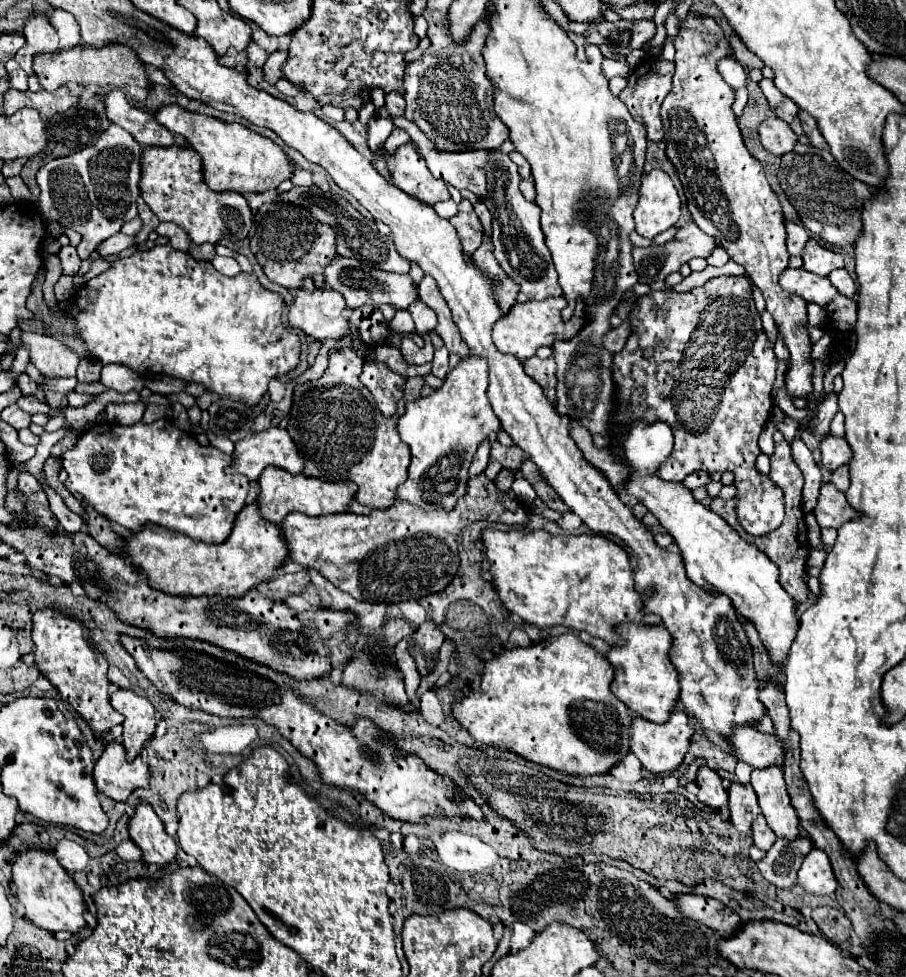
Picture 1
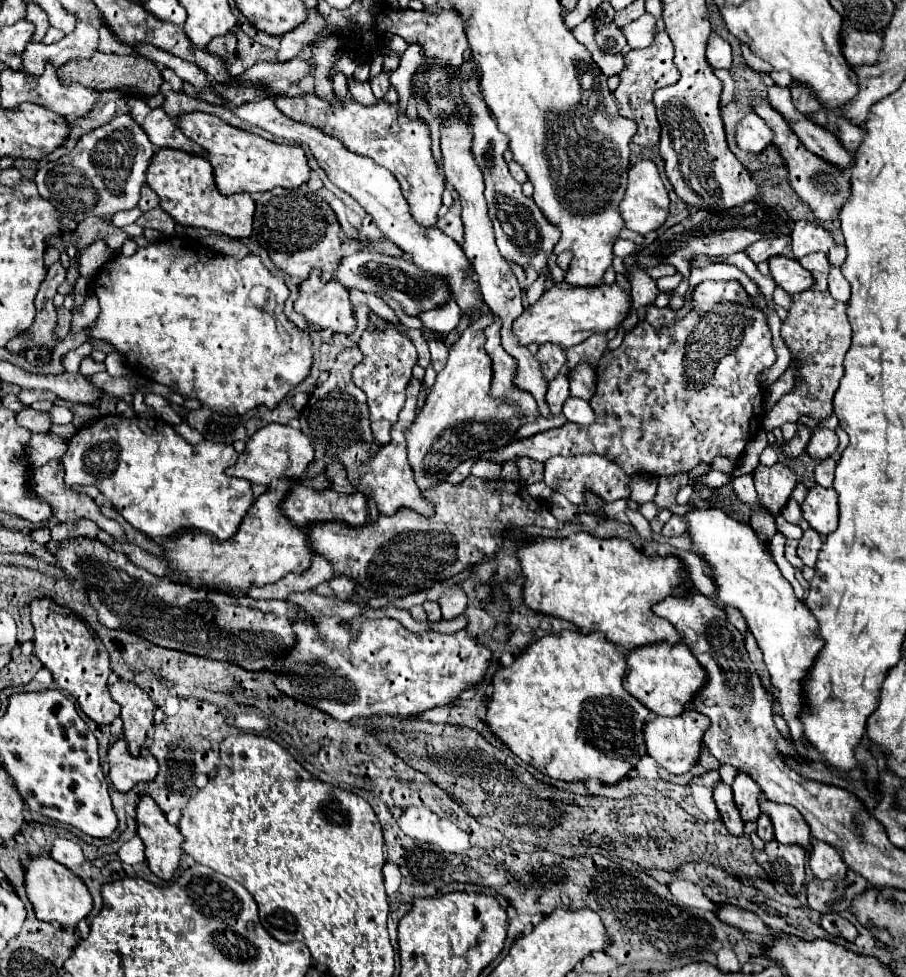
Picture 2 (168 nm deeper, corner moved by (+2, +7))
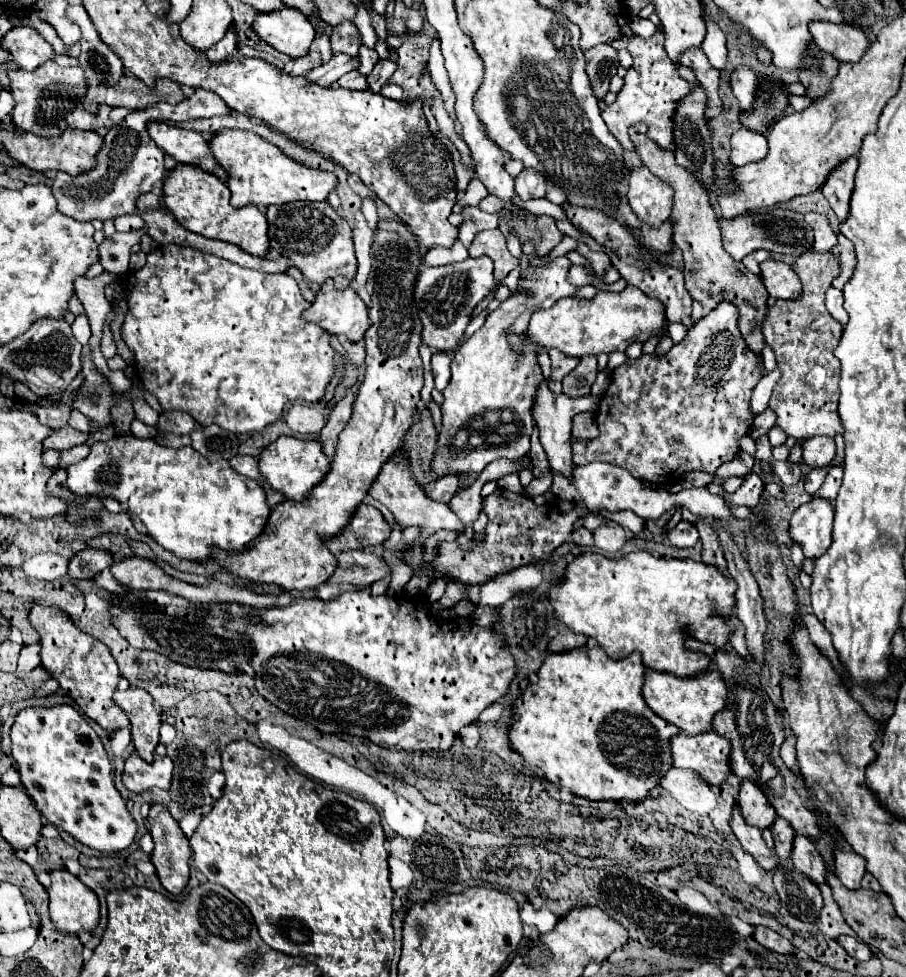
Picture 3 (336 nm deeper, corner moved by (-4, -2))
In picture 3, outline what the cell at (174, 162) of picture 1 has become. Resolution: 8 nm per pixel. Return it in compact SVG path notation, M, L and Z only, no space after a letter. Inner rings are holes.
M177 164L173 170L169 170L163 182L163 204L183 228L195 234L237 244L239 248L243 248L253 256L267 254L269 238L265 214L253 204L233 208L229 204L229 188L215 174L209 174L197 166Z

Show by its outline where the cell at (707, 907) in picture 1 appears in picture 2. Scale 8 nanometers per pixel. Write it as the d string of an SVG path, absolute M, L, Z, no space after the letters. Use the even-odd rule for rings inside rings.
M719 905L717 915L723 923L733 925L733 927L747 931L747 933L755 933L755 935L771 935L773 933L755 913L735 907L735 905Z

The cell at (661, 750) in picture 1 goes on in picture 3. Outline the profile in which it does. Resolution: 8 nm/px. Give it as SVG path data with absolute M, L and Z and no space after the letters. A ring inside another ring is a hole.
M713 730L687 736L677 734L671 740L673 766L697 772L707 784L721 786L725 774L729 774L729 740L721 738Z

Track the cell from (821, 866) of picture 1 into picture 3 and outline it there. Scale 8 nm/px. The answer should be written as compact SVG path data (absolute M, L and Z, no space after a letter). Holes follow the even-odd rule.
M835 850L833 852L833 868L831 872L841 880L841 884L849 890L857 890L861 878L865 874L865 860L853 850Z

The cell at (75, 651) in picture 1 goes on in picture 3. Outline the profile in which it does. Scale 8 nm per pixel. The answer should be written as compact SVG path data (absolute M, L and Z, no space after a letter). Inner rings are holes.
M33 606L29 612L29 620L41 636L41 662L45 670L59 682L63 692L75 700L83 714L87 714L103 730L109 732L129 728L129 718L111 698L119 682L119 668L109 648L97 638L81 632L61 608Z

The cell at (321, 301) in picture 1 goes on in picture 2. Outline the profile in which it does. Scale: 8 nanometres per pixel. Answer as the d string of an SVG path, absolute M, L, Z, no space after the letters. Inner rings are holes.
M313 271L301 283L295 311L305 315L311 325L333 329L335 333L353 333L357 325L349 291L337 279L323 283L319 271Z

